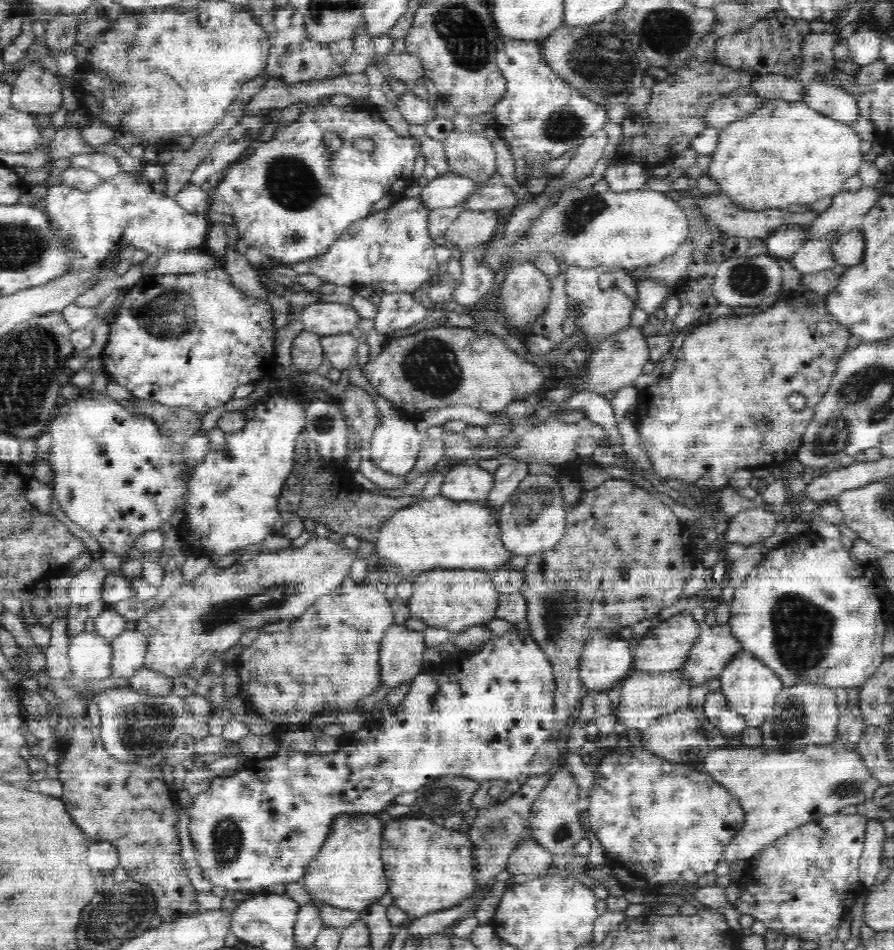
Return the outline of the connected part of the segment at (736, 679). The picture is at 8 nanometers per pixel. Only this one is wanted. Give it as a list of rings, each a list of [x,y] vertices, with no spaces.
[[[747,650],[740,651],[718,678],[721,680],[721,690],[726,695],[729,705],[744,717],[747,726],[759,727],[766,720],[766,716],[775,710],[776,697],[784,688],[780,676]]]

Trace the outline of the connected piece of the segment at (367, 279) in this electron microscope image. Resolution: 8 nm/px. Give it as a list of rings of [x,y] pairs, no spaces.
[[[422,196],[419,198],[397,197],[397,202],[389,208],[382,209],[376,214],[369,214],[344,230],[342,236],[334,242],[322,257],[310,261],[297,262],[291,265],[297,274],[315,274],[324,282],[336,285],[348,284],[353,287],[358,285],[373,285],[377,293],[413,293],[418,288],[427,286],[427,281],[433,274],[438,273],[439,263],[434,257],[436,243],[429,233],[429,216],[432,208],[424,203]]]

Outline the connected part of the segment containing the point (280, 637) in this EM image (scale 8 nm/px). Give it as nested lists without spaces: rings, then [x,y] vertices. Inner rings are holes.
[[[350,578],[333,594],[321,597],[311,608],[307,609],[304,615],[294,618],[288,628],[280,632],[258,633],[257,638],[252,644],[242,648],[235,662],[238,676],[240,677],[239,694],[244,696],[244,700],[250,702],[253,711],[257,712],[262,719],[270,720],[270,722],[286,722],[286,724],[302,724],[302,722],[308,722],[308,720],[312,720],[312,716],[318,716],[318,714],[322,714],[322,710],[326,710],[326,702],[328,702],[326,696],[332,694],[332,692],[336,692],[336,690],[344,690],[344,692],[348,694],[348,696],[346,696],[346,698],[348,698],[348,700],[346,700],[346,702],[348,702],[348,708],[355,710],[357,709],[356,704],[359,700],[362,700],[362,698],[368,694],[372,694],[376,688],[382,684],[382,664],[380,662],[381,646],[387,630],[394,625],[395,620],[391,602],[387,600],[386,594],[380,594],[373,584],[364,582],[355,583]]]

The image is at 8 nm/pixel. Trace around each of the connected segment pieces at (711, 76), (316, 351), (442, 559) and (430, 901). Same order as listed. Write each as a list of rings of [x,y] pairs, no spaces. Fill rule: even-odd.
[[[704,62],[691,70],[678,68],[665,80],[656,81],[644,112],[638,114],[629,109],[624,122],[620,124],[622,138],[608,167],[623,161],[647,166],[654,166],[656,162],[664,164],[670,156],[690,149],[694,138],[708,128],[709,106],[740,86],[752,85],[757,77],[746,70]]]
[[[303,330],[298,334],[290,348],[293,368],[305,372],[315,372],[323,360],[324,352],[321,340],[320,334],[310,330]]]
[[[443,494],[421,498],[388,519],[377,535],[379,557],[400,567],[405,579],[431,569],[496,570],[508,565],[514,553],[504,545],[499,511],[488,498],[460,500]]]
[[[390,818],[380,834],[382,871],[393,903],[412,919],[456,904],[472,892],[471,838],[466,833],[434,824],[429,818]]]

